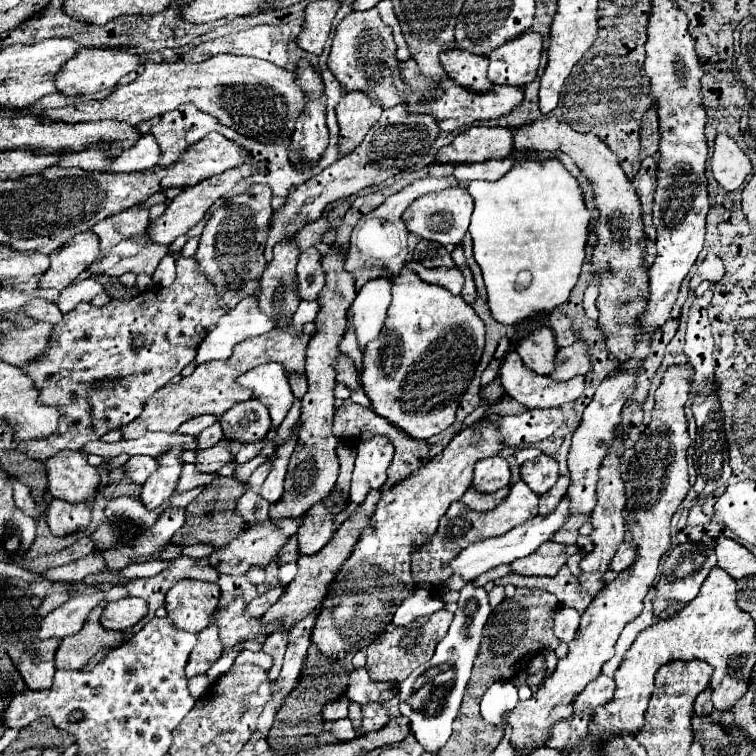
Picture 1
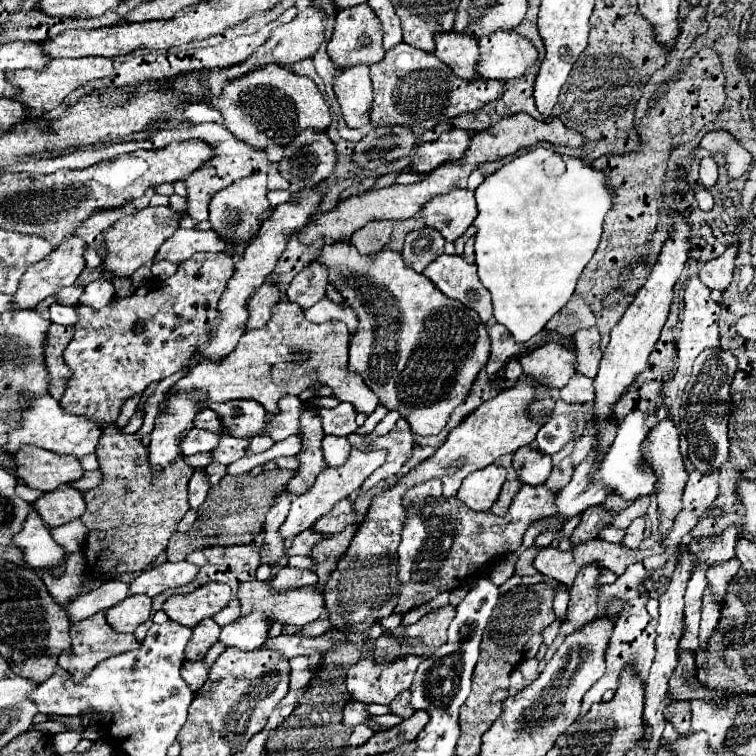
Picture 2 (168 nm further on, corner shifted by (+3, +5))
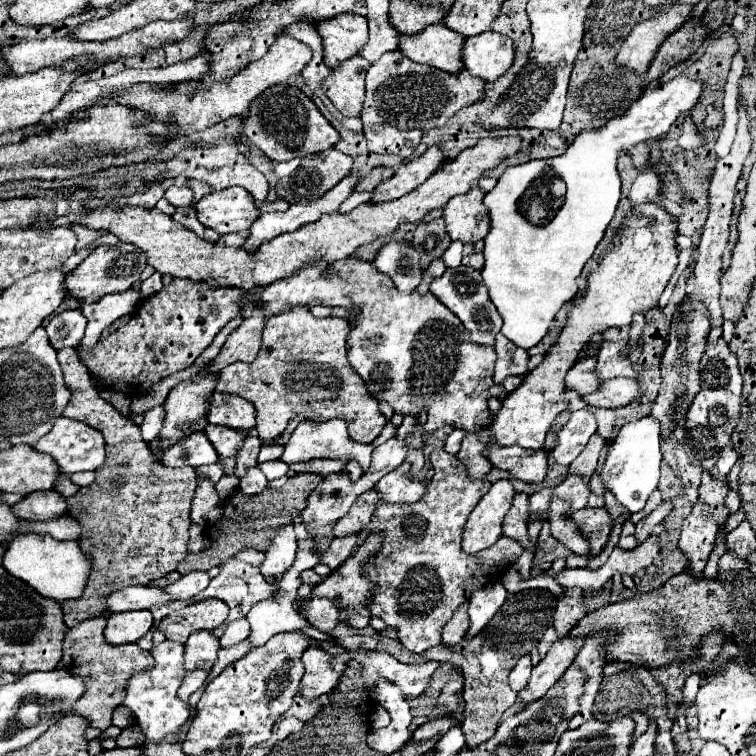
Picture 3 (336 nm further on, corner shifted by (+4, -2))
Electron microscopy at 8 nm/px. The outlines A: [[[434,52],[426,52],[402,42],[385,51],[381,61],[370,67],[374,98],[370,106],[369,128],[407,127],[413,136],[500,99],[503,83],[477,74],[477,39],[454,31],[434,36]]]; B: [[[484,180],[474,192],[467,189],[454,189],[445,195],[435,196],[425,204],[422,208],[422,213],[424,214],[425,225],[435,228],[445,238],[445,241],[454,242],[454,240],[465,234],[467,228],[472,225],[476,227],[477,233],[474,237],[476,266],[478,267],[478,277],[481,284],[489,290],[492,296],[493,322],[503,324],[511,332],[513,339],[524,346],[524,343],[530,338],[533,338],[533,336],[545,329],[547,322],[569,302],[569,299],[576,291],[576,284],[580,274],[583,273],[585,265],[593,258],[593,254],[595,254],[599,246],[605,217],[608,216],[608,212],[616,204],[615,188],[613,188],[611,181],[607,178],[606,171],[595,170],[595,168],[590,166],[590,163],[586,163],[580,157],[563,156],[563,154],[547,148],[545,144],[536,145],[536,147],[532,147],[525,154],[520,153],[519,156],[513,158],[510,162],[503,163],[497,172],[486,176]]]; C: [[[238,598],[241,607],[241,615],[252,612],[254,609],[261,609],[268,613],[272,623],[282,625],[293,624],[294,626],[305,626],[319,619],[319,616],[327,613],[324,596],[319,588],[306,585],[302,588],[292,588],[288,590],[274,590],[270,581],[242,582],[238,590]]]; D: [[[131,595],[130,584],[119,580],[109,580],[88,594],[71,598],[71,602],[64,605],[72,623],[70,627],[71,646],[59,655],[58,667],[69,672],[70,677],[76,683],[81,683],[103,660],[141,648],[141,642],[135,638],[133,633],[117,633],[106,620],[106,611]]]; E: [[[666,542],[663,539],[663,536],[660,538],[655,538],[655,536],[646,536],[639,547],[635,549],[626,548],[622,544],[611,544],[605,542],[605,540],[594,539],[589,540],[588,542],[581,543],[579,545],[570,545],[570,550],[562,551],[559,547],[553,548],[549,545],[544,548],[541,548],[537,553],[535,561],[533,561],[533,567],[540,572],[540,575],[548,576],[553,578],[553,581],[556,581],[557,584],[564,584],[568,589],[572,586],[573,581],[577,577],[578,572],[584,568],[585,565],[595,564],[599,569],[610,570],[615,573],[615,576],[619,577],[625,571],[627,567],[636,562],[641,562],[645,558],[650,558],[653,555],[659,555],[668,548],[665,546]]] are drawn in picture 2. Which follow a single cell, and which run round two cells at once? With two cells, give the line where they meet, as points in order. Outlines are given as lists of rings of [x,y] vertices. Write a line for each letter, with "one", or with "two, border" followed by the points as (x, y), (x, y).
A: two, border (431, 53), (460, 77), (468, 79), (478, 75)
B: two, border (474, 192), (477, 214), (472, 221), (473, 224)
C: one
D: two, border (105, 611), (97, 611), (72, 623)
E: one

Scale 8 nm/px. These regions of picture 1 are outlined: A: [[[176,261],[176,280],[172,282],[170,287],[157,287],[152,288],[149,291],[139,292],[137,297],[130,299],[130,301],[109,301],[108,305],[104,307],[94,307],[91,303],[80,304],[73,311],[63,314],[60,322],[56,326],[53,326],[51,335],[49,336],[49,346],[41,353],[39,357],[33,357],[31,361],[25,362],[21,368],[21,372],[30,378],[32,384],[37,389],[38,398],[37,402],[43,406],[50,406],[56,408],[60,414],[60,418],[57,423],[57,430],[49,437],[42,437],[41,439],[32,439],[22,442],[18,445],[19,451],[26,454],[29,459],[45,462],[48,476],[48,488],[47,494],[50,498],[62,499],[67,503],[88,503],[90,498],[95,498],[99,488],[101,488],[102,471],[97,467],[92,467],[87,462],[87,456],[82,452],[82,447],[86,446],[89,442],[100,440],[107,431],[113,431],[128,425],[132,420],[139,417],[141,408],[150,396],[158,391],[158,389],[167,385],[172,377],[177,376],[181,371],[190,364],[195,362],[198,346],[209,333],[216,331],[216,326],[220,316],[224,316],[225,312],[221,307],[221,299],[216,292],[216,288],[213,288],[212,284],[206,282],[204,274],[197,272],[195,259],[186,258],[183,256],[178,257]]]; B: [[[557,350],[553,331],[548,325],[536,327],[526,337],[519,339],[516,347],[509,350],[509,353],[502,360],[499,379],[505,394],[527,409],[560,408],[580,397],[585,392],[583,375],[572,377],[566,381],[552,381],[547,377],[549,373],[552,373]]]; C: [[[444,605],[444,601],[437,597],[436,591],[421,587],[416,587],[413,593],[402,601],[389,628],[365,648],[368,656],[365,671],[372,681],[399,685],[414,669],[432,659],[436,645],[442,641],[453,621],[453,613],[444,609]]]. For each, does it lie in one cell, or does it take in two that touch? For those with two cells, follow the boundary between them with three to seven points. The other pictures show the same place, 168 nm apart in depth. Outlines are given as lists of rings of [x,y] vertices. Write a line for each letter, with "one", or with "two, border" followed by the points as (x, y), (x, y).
A: two, border (81, 450), (60, 450), (45, 462)
B: two, border (514, 348), (521, 360), (531, 370), (546, 376)
C: two, border (443, 608), (417, 616), (402, 625), (391, 625)

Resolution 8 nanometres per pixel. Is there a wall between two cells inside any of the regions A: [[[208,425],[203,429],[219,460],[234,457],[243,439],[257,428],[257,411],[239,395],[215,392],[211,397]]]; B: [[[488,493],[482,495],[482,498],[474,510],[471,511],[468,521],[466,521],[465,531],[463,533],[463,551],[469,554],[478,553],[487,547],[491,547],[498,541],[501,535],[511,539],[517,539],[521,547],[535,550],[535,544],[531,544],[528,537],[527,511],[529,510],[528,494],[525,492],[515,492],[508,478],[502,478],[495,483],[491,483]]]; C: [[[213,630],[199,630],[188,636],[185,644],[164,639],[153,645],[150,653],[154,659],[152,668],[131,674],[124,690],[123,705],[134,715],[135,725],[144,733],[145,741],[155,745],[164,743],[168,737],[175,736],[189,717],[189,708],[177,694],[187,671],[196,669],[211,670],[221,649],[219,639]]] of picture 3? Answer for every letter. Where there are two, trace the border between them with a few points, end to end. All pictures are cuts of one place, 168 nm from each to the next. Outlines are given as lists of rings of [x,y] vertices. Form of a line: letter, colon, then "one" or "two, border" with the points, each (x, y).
A: two, border (208, 423), (229, 426), (246, 434)
B: two, border (515, 492), (502, 520), (501, 529), (503, 533)
C: two, border (184, 644), (183, 667), (186, 671)

